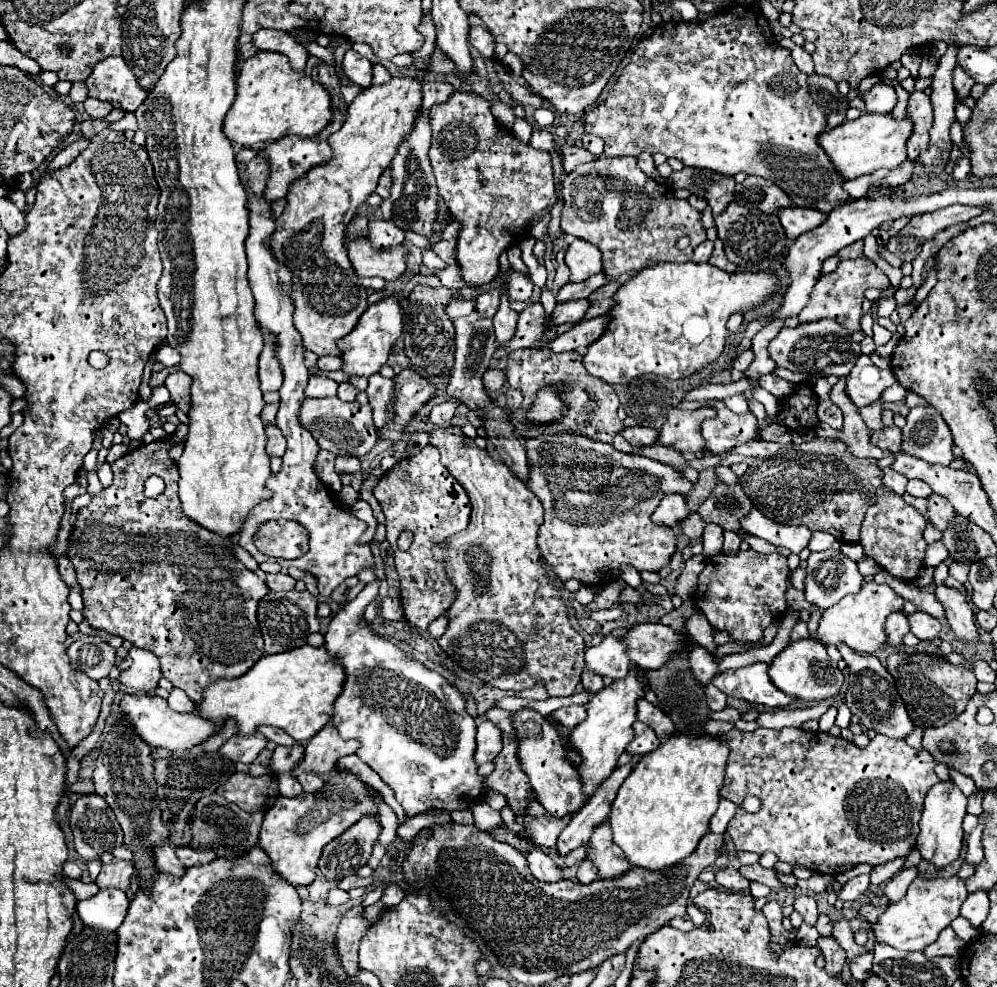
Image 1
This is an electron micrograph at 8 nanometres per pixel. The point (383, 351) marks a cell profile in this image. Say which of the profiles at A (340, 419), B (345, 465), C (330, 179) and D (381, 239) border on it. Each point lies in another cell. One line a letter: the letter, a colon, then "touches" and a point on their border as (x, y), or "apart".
A: apart
B: apart
C: touches (350, 331)
D: apart

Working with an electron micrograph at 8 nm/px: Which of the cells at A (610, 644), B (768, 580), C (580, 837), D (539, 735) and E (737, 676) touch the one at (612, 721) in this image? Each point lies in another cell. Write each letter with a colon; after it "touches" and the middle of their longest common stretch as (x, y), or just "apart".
A: touches (624, 676)
B: apart
C: touches (602, 781)
D: touches (581, 782)
E: apart

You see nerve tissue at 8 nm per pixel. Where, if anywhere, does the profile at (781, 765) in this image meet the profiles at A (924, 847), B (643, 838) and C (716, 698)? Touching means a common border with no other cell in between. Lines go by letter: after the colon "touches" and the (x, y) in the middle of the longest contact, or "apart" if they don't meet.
A: touches (921, 813)
B: touches (725, 766)
C: apart

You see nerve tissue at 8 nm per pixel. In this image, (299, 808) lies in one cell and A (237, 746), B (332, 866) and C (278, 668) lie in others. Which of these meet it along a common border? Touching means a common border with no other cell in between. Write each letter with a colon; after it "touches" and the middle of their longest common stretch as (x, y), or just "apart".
A: apart
B: touches (341, 834)
C: apart

